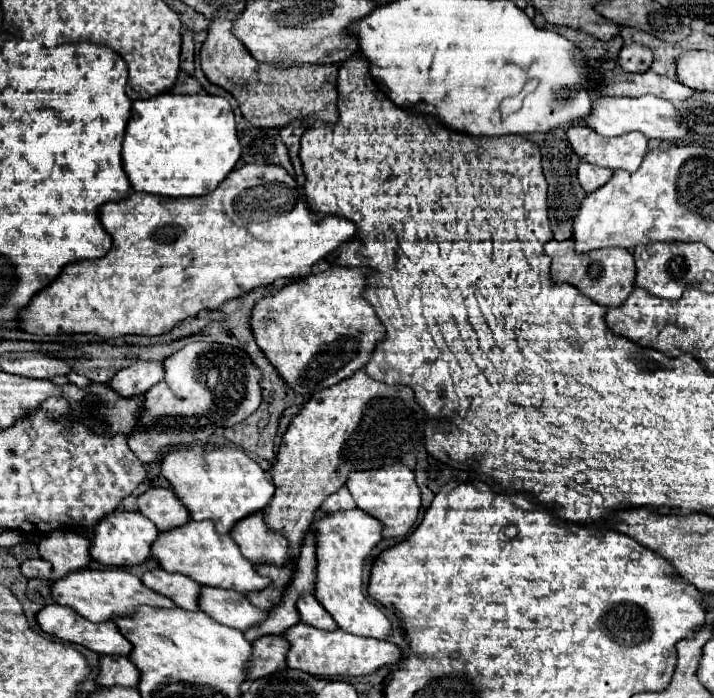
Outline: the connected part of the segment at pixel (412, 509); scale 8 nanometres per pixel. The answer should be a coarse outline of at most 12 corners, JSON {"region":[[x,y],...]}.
{"region":[[406,465],[350,473],[356,507],[402,537],[420,489]]}

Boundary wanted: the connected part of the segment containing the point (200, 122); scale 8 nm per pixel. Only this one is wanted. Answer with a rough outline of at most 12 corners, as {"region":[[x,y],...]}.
{"region":[[134,101],[122,165],[134,191],[198,197],[240,159],[230,103]]}

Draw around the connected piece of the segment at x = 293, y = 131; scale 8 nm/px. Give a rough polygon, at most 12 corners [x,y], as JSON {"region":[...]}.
{"region":[[300,121],[280,131],[282,143],[288,147],[290,161],[298,183],[304,181],[298,157],[304,127]]}

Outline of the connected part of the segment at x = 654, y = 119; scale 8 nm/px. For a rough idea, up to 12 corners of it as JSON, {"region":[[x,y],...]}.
{"region":[[596,97],[582,125],[616,137],[682,139],[670,101]]}

